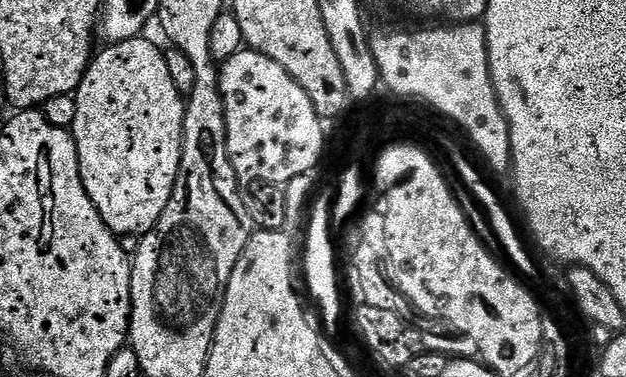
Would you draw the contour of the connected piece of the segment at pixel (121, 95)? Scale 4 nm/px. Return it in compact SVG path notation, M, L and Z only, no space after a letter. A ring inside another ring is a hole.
M147 37L114 42L105 48L109 49L99 51L90 60L73 95L76 115L71 136L77 147L78 177L109 230L119 237L141 237L157 225L173 199L181 169L185 104L183 95L171 79L165 53Z

